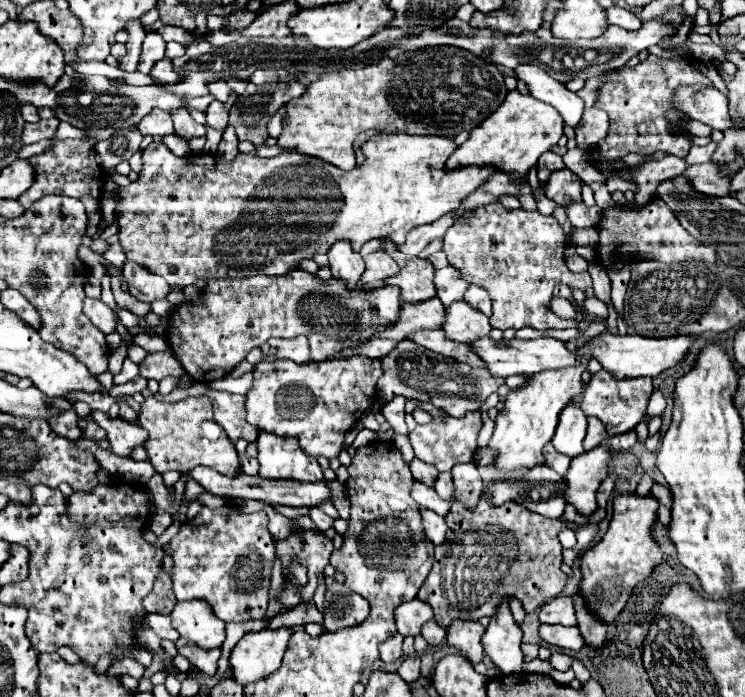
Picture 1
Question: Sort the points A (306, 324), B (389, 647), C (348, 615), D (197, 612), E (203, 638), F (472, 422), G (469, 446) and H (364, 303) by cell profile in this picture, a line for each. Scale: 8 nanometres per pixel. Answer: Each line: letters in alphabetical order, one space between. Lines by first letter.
A H
B
C
D E
F G

